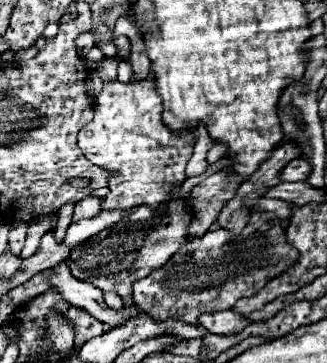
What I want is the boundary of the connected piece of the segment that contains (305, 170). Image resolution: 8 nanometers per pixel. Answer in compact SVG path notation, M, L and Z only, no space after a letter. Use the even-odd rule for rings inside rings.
M295 159L283 169L281 181L307 181L309 173L311 173L311 163L305 159Z

